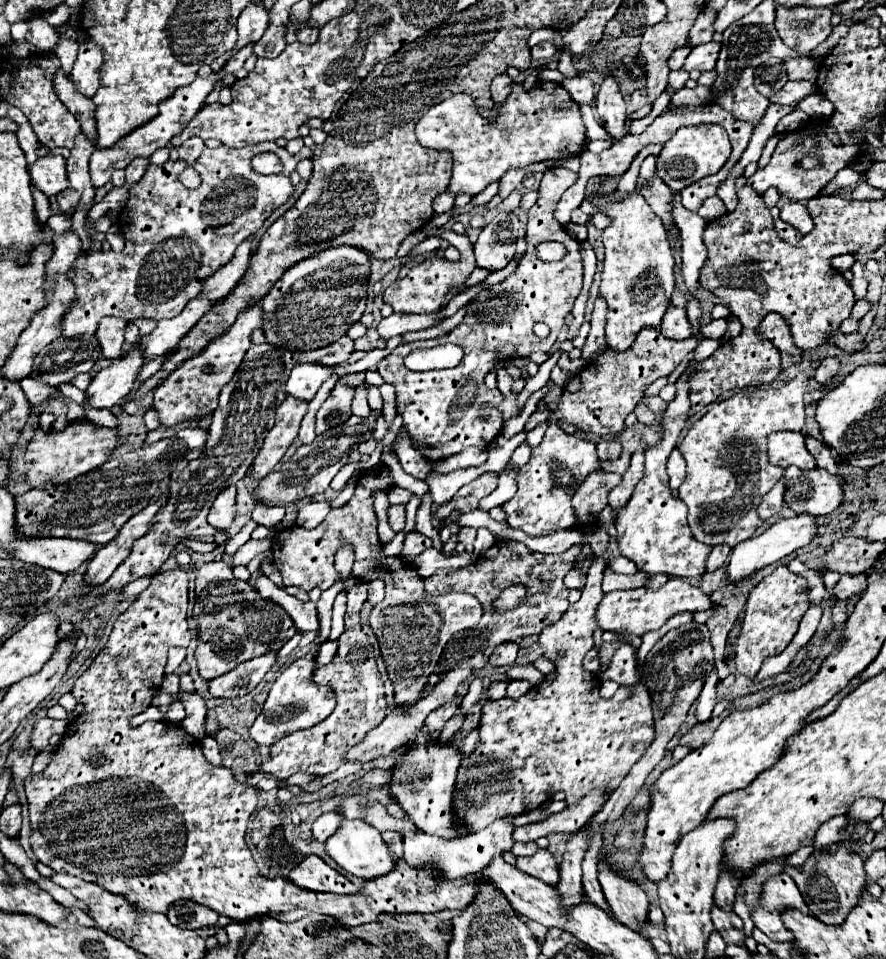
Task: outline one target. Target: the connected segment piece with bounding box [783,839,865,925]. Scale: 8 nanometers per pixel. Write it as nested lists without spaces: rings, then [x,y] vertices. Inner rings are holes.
[[[861,839],[859,841],[839,841],[833,853],[825,851],[821,855],[809,855],[809,859],[801,867],[785,865],[783,869],[797,883],[811,913],[827,925],[841,925],[841,921],[845,921],[845,917],[849,915],[849,909],[853,909],[859,903],[859,895],[863,893],[865,859],[859,853],[851,851],[853,843],[861,843]]]

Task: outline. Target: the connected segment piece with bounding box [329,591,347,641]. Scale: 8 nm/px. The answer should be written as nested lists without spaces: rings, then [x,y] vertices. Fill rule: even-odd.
[[[339,593],[337,599],[335,599],[335,605],[333,605],[333,627],[331,627],[331,635],[329,639],[337,639],[339,633],[343,631],[343,615],[345,615],[345,603],[347,603],[347,593]]]

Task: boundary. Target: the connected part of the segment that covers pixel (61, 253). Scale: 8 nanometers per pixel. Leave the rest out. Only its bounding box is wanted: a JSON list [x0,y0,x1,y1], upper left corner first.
[5,229,81,381]

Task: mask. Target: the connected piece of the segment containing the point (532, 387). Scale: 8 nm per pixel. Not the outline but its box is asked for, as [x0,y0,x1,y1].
[517,351,560,409]

